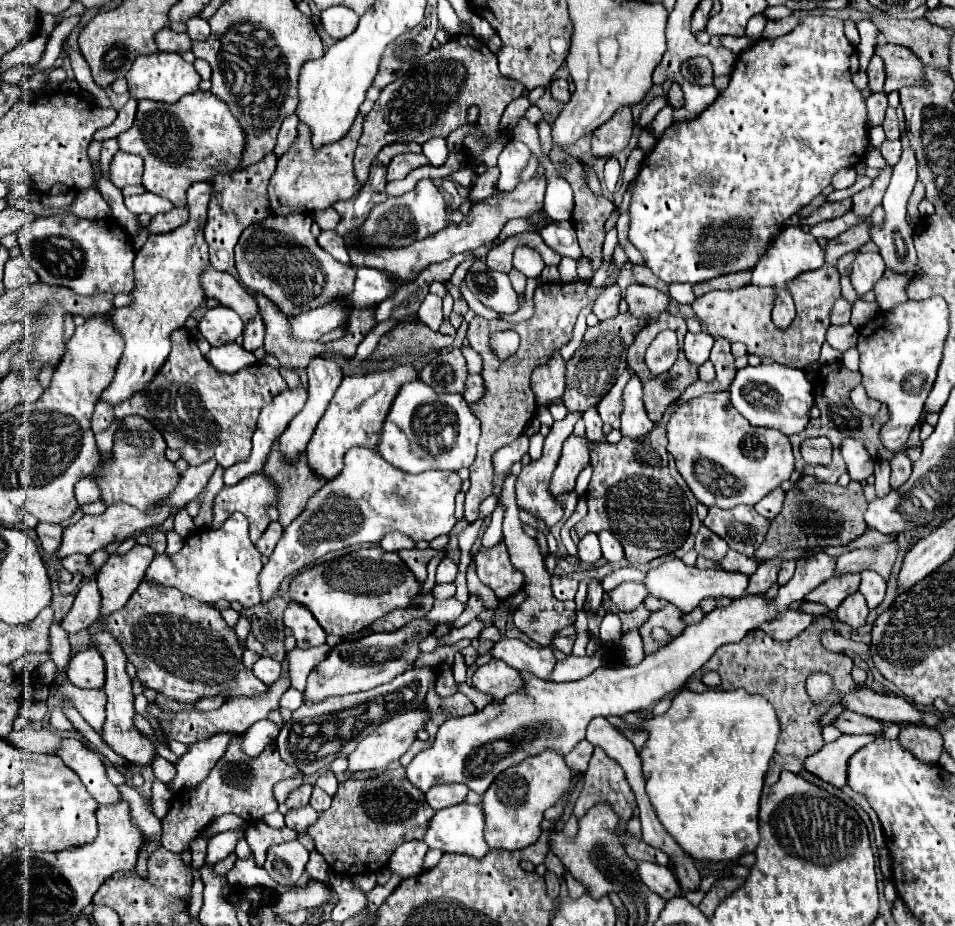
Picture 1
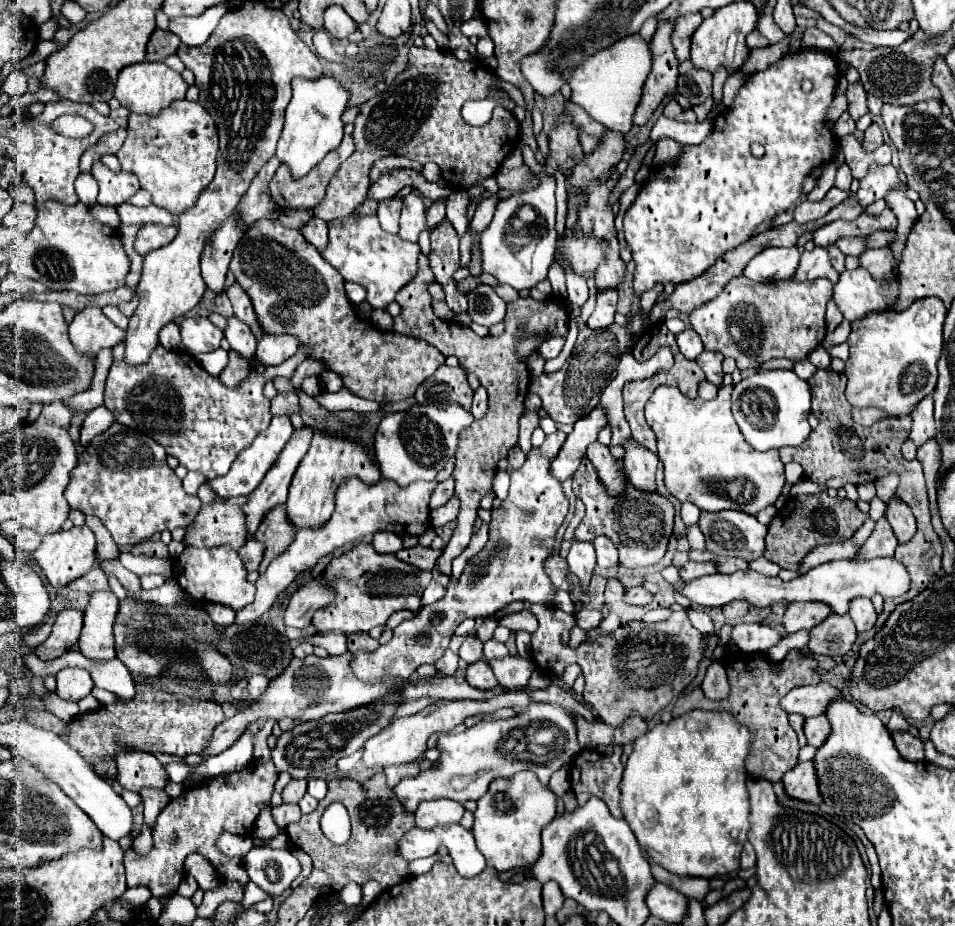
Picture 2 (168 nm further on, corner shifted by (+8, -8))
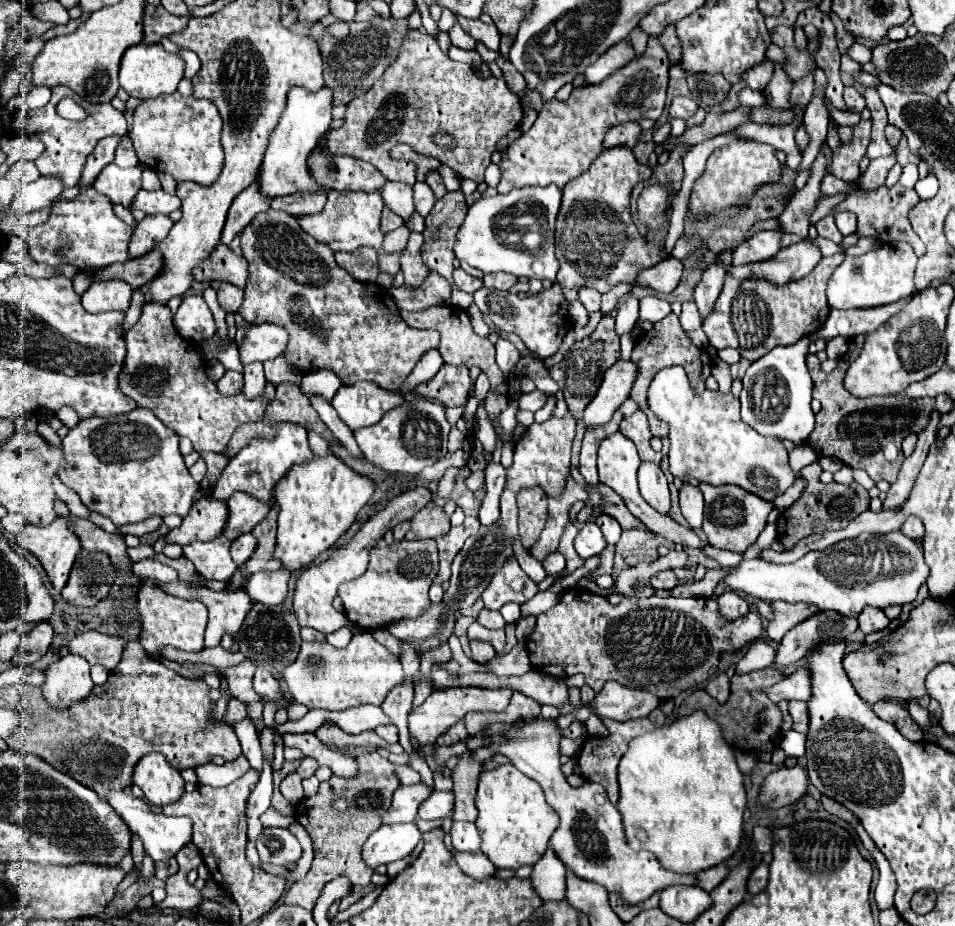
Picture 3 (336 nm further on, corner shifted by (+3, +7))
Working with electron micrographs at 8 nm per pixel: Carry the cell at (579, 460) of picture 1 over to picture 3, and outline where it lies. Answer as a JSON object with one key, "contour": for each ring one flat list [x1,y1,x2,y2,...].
{"contour":[[616,361,606,373,596,397,586,405,582,423,586,429,606,425,614,411,628,399,636,379,636,365,632,361]]}

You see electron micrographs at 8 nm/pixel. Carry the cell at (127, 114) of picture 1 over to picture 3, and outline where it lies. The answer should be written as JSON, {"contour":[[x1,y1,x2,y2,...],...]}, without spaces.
{"contour":[[104,137,104,141,98,141,96,149,92,151,92,155,88,155,88,161,84,165,82,181,80,181,82,187,90,185,98,177,100,169,104,165,108,165,110,161,114,161,114,151,120,145,120,141,122,141,122,137]]}

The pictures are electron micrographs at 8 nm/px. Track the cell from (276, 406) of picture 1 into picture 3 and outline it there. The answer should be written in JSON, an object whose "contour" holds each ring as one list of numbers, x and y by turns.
{"contour":[[276,421,272,423,272,429,274,429,272,439,256,437,230,459,230,463,226,465,222,477,218,479,212,491,212,497,226,501,234,491,246,491,256,499,268,501,268,497,272,497,272,487,278,483,278,479,284,477,292,465,304,463,312,457,306,439,306,429,302,425,290,421]]}

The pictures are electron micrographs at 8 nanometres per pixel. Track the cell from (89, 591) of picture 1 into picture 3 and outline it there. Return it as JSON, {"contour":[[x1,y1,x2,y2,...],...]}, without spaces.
{"contour":[[48,621,38,623,26,637,22,637,22,643,16,651,16,655,12,657,14,665,32,665,34,661,38,661,40,657,44,657,44,653,50,649,52,645,52,637,54,637,54,627]]}

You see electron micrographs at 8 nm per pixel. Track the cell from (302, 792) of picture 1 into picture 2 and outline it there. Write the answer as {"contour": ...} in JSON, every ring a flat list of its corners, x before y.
{"contour":[[291,780,283,790,283,802,299,802,307,792,307,780]]}

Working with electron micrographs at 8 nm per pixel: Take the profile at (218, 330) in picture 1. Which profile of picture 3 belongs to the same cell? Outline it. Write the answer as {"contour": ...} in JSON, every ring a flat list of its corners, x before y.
{"contour":[[186,295,176,311,176,331,186,341,206,341,216,333,212,311,202,295]]}

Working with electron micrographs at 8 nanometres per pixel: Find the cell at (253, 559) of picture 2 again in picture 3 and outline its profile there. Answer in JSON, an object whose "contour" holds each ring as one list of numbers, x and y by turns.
{"contour":[[252,533,248,535,240,535,238,539,232,541,232,559,236,561,236,565,244,565,252,553,256,551,256,537]]}

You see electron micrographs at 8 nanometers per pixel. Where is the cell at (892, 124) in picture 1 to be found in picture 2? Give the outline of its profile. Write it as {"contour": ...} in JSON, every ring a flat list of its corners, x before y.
{"contour":[[871,124,867,130,865,130,865,136,863,136,863,148,865,152,873,152,877,146,883,144,883,136,881,136,881,130,877,124]]}

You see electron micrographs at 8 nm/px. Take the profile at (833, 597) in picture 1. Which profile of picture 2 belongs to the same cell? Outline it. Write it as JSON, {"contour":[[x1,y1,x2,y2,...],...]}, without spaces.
{"contour":[[789,604,787,612,781,620,787,634,793,634,797,630,811,630,813,626,821,624,831,610,825,604]]}

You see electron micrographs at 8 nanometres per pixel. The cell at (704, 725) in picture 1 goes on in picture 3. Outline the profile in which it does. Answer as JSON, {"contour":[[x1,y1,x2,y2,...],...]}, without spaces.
{"contour":[[702,709,690,713,690,715,684,715,684,717,678,717,674,719,670,725,664,725,664,727,658,727,650,733,644,733,636,739,630,741,628,745,628,751,624,753,620,765,618,765,618,783,620,783,620,801,618,801,618,809,620,813,624,815,624,831,626,831,626,839,628,843,632,845,632,849,641,850,645,849,654,853,658,857,658,861,670,869,670,871,676,871,676,873,698,873,702,869,710,869,726,859,730,859,742,839,744,839,744,831,742,831,742,817,744,817,744,809,748,807,748,795,746,795,746,787,744,787,744,775,742,771,738,769,738,763,736,763,736,755,734,755,734,749,728,745,728,741,724,739,722,735,722,727,718,721,710,719]]}

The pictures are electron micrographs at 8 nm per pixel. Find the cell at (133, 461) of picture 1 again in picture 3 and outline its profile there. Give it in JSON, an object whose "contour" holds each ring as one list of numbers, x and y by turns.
{"contour":[[134,409,130,413,118,415,114,419,90,417,80,421,68,435,62,439,64,447,64,467,60,469,60,481,74,489,82,503,108,517,114,525,122,527,128,523,140,523,154,515,180,515,186,517,194,505,194,495,200,491,200,485,190,477,184,457,178,449,178,437,172,429,164,427,162,421,150,409]]}

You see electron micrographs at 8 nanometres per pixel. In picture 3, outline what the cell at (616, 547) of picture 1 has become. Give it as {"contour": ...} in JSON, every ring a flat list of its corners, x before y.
{"contour":[[598,515,596,517,596,525,602,529,602,533,606,537,606,543,610,547,614,547,620,541,622,529,620,529,620,525,618,525,618,521,614,517,610,517,610,515]]}

